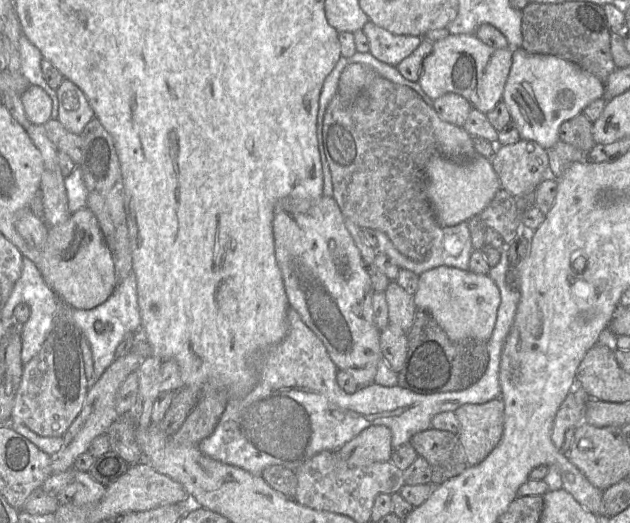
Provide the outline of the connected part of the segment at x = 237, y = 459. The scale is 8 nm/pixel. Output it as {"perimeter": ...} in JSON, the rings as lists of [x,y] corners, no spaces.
{"perimeter":[[[506,247],[501,249],[499,263],[490,268],[488,276],[496,283],[500,291],[501,302],[497,319],[490,340],[487,342],[489,361],[485,374],[466,390],[419,394],[400,386],[386,387],[370,384],[347,394],[337,383],[338,368],[331,360],[326,347],[316,334],[303,322],[298,312],[289,307],[287,320],[289,330],[286,337],[277,345],[262,351],[257,359],[258,382],[243,398],[230,399],[227,402],[216,428],[216,434],[204,439],[205,444],[198,444],[200,451],[215,460],[242,468],[253,475],[260,476],[271,465],[281,465],[295,471],[298,467],[321,451],[337,451],[355,438],[364,429],[372,425],[384,425],[392,432],[392,448],[396,450],[410,441],[418,432],[431,427],[432,418],[441,412],[455,412],[465,404],[484,404],[501,396],[499,380],[501,354],[506,338],[513,325],[520,301],[520,290],[511,289],[505,280],[511,268]]]}

